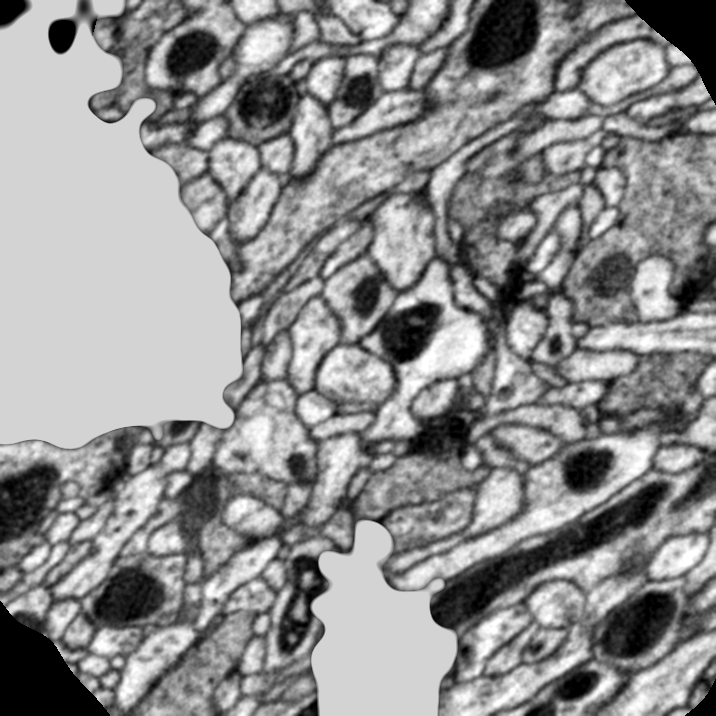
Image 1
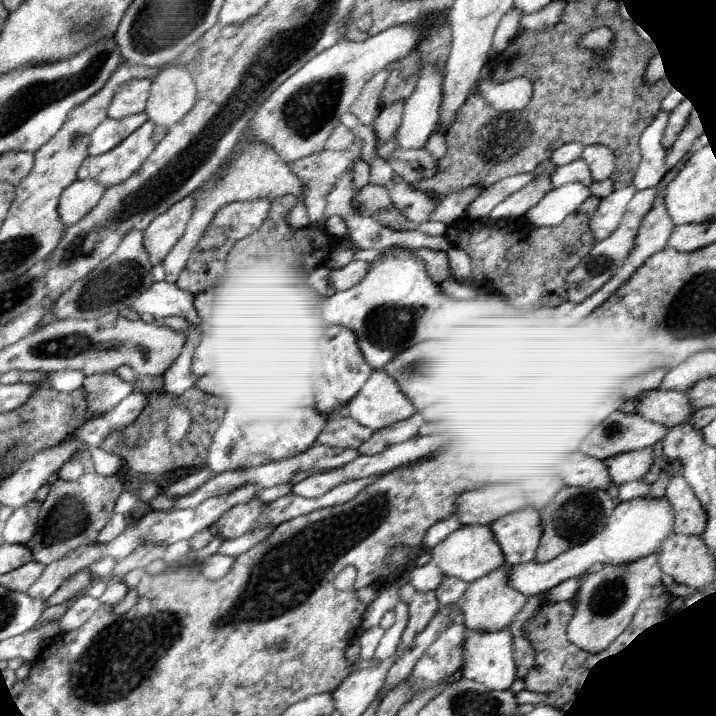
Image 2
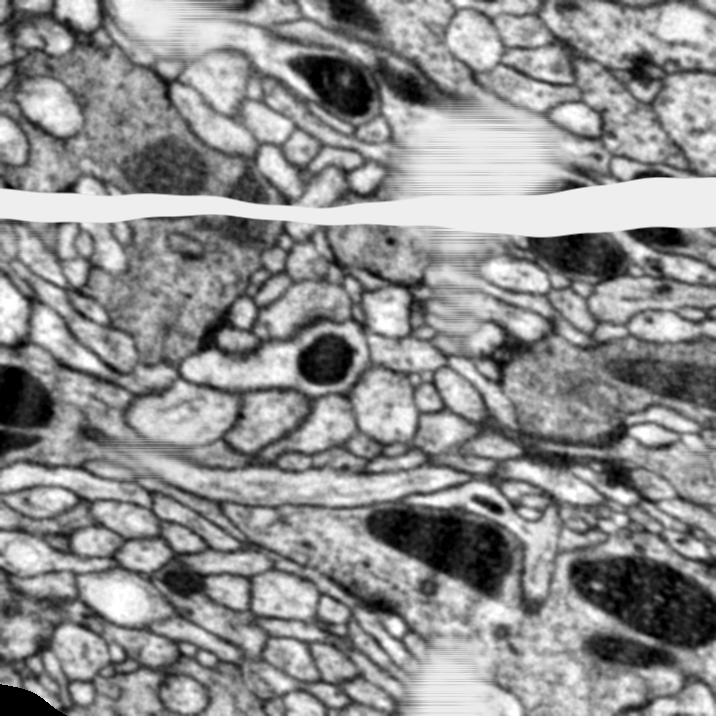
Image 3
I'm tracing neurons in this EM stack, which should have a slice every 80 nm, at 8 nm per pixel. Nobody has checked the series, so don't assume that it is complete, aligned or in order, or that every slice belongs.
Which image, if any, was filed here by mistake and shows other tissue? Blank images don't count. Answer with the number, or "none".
none

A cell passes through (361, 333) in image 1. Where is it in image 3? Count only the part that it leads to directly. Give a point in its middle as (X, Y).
(264, 418)

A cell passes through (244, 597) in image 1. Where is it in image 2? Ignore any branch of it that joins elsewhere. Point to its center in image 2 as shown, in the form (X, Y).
(103, 392)

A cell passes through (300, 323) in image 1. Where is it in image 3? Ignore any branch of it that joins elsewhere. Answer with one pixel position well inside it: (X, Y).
(331, 422)

